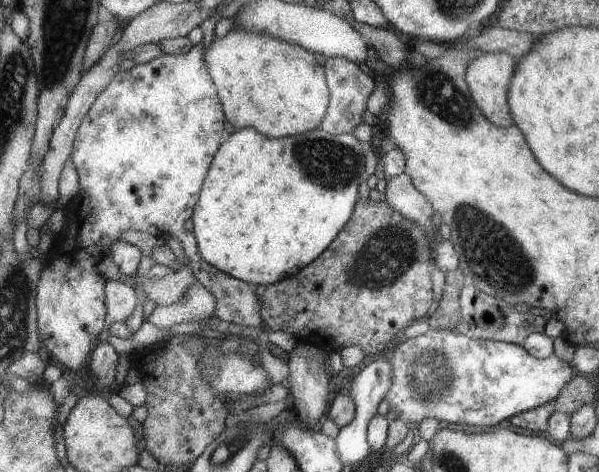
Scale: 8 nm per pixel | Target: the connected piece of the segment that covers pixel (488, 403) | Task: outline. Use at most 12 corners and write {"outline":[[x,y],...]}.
{"outline":[[432,327],[387,358],[384,399],[494,427],[556,400],[556,354]]}

